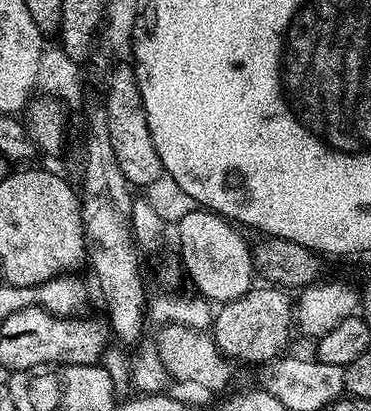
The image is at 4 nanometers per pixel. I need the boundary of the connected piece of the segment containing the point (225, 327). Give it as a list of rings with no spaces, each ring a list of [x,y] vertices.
[[[275,284],[256,285],[248,294],[218,307],[213,318],[213,337],[224,357],[239,362],[274,363],[293,335],[293,298]]]

